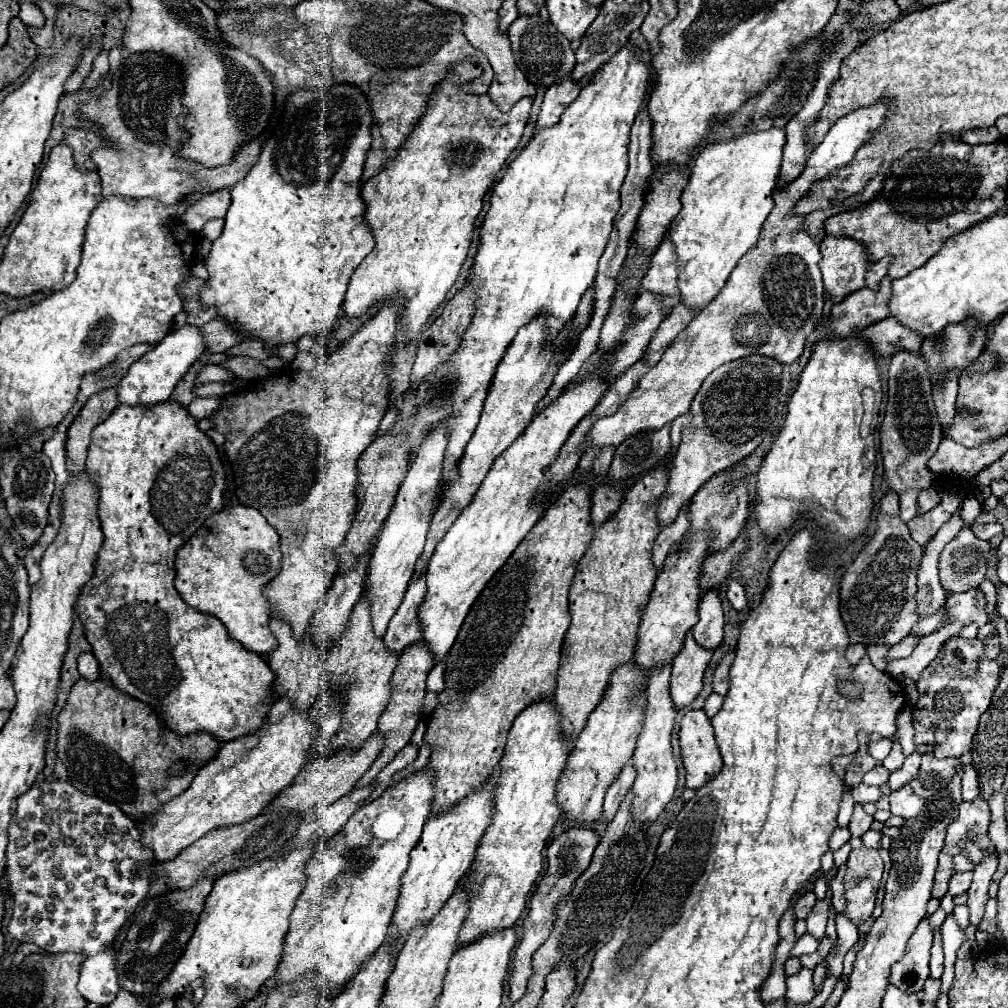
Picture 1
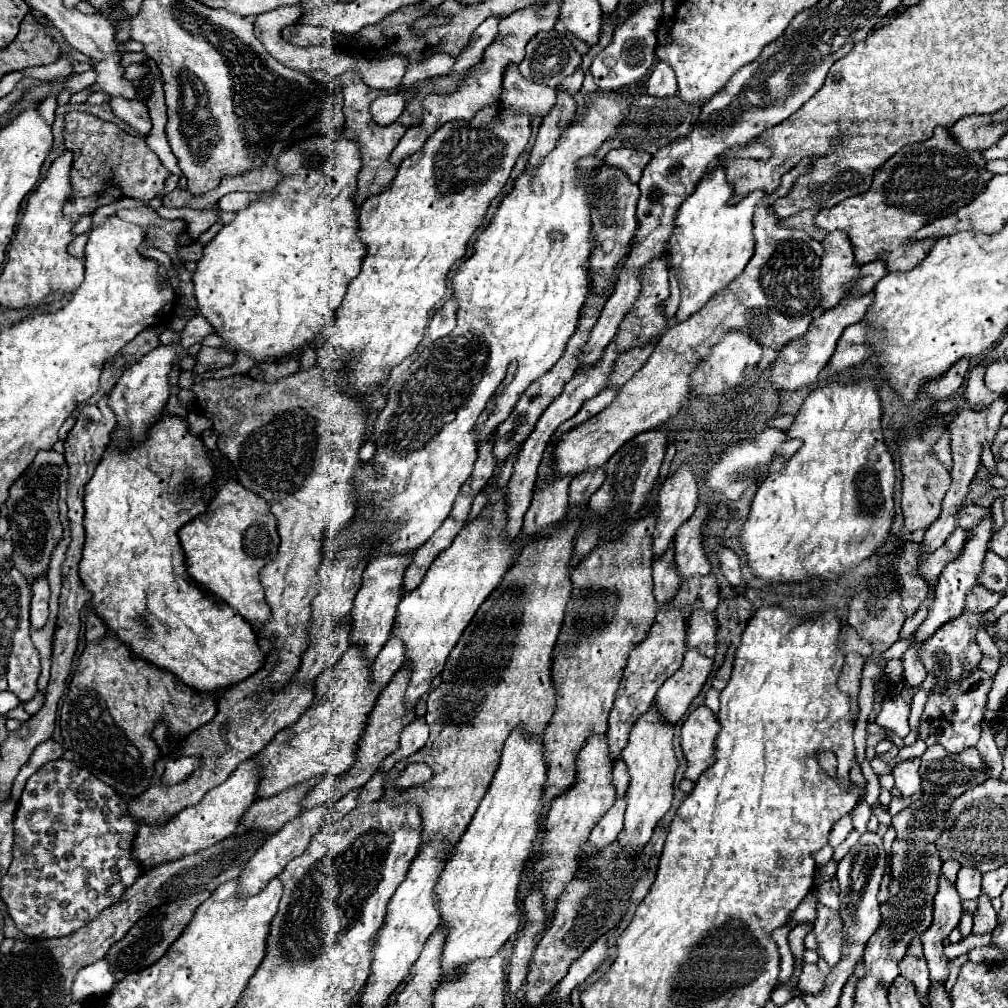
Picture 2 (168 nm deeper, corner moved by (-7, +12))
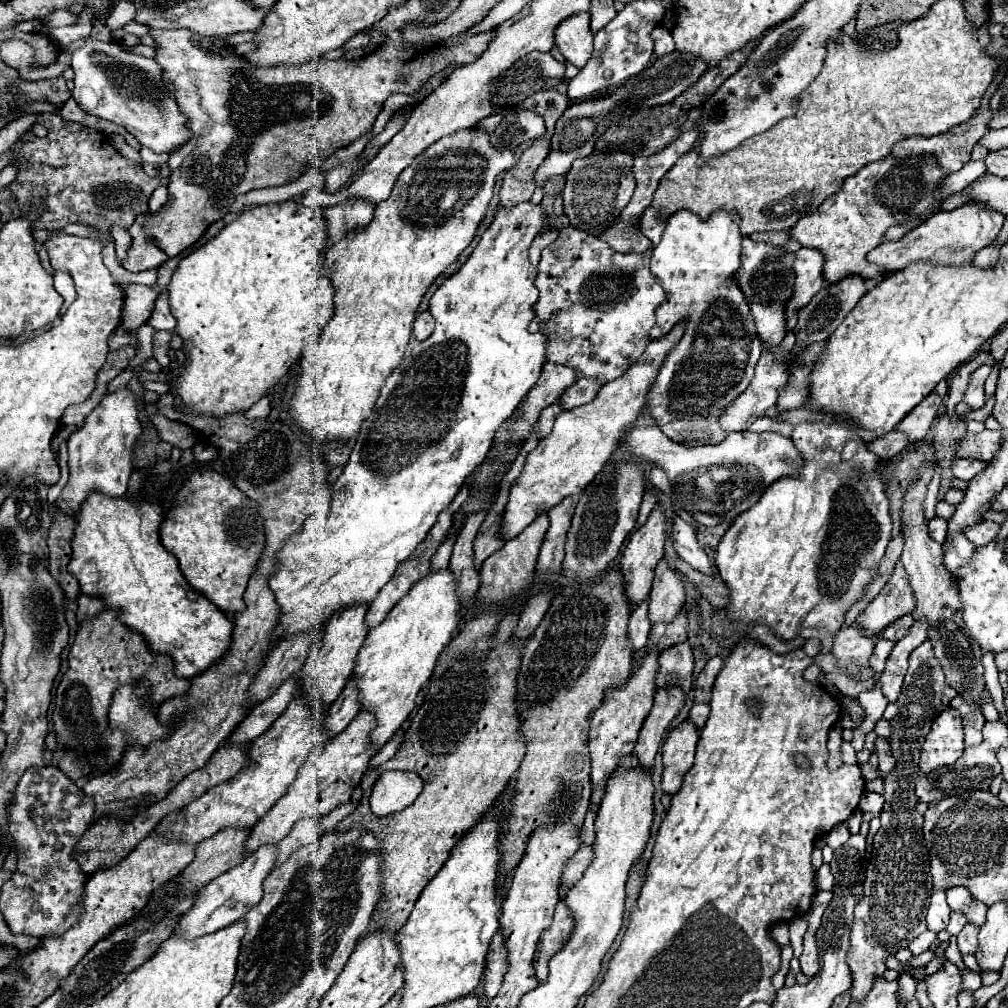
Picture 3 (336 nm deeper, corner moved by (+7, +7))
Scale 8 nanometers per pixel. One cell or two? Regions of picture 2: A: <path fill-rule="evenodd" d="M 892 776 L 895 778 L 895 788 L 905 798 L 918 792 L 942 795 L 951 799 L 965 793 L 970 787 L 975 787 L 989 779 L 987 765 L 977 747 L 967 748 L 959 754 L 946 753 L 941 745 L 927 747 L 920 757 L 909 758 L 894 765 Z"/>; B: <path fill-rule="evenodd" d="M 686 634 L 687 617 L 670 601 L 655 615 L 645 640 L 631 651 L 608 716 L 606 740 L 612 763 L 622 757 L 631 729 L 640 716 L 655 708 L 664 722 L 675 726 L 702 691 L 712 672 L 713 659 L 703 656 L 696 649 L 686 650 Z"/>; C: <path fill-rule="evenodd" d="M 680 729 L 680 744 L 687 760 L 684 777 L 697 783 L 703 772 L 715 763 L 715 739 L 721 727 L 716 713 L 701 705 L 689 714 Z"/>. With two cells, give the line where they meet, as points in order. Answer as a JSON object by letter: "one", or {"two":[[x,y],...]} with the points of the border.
{"A":{"two":[[920,757],[918,771],[922,791]]},"B":{"two":[[686,650],[679,667],[656,690],[652,707]]},"C":"one"}

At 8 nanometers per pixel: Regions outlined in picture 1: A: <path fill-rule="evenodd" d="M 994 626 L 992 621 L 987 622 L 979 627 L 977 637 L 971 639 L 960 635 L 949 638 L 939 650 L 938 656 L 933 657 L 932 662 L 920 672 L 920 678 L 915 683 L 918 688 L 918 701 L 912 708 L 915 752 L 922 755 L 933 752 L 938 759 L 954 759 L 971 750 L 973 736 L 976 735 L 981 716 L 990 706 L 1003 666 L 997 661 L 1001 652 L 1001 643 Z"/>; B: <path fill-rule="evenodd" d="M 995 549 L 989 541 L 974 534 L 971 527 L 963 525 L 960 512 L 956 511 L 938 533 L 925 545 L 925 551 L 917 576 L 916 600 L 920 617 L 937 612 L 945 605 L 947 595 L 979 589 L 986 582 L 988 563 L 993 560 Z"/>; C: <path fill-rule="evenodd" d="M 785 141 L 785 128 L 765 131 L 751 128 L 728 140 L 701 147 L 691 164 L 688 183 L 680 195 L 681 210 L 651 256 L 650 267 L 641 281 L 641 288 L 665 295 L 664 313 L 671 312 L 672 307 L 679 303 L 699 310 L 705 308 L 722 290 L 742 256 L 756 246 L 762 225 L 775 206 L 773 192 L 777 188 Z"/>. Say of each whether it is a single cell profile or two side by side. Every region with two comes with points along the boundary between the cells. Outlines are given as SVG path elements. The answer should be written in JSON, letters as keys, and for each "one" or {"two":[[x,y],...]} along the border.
{"A":{"two":[[977,636],[983,644],[984,653],[988,657],[996,659]]},"B":{"two":[[963,525],[939,553],[937,564],[938,578],[941,587],[947,594]]},"C":{"two":[[667,232],[668,238],[673,243],[675,249],[677,264],[676,285],[681,302]]}}

